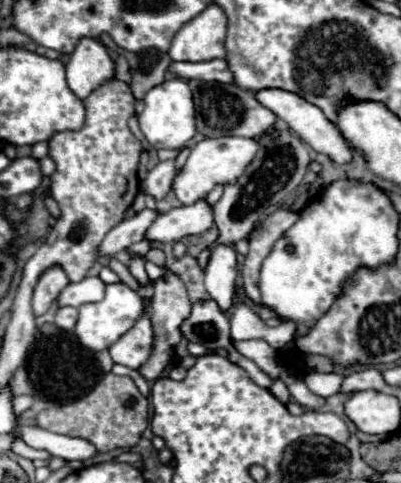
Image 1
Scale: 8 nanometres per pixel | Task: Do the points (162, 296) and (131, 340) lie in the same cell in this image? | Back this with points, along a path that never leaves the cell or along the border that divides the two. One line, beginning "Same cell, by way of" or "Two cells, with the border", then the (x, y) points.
Two cells, with the border (138, 369), (150, 358), (154, 340), (151, 317), (149, 316), (149, 305), (147, 304)

